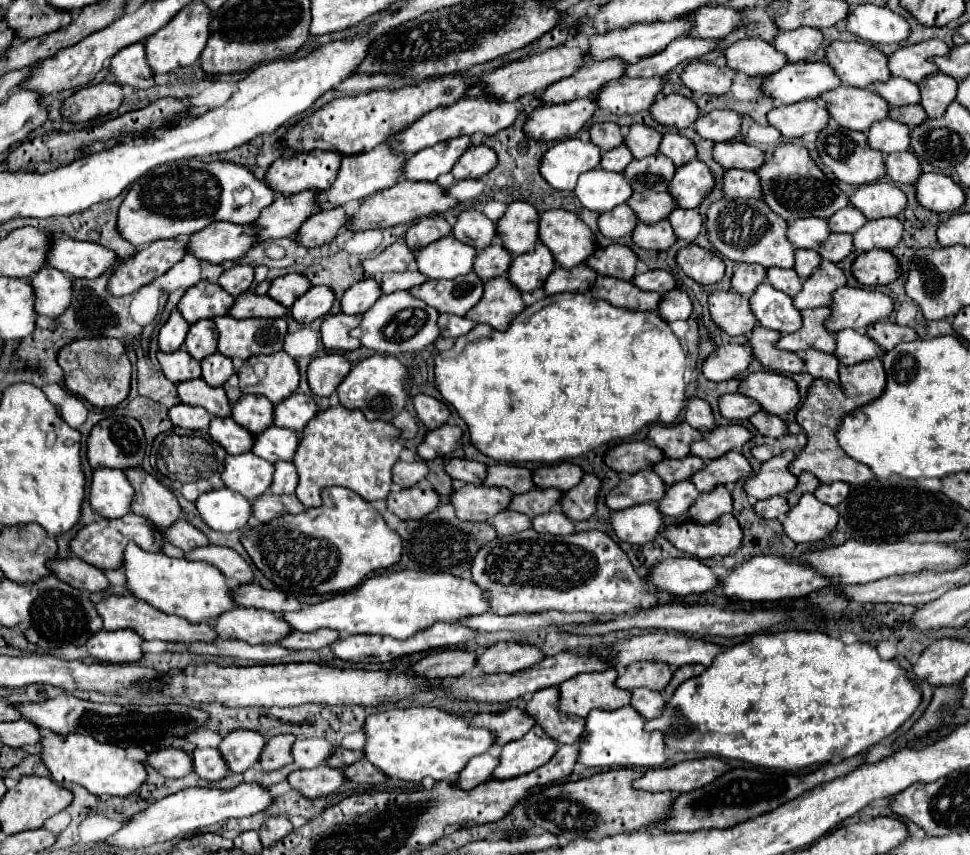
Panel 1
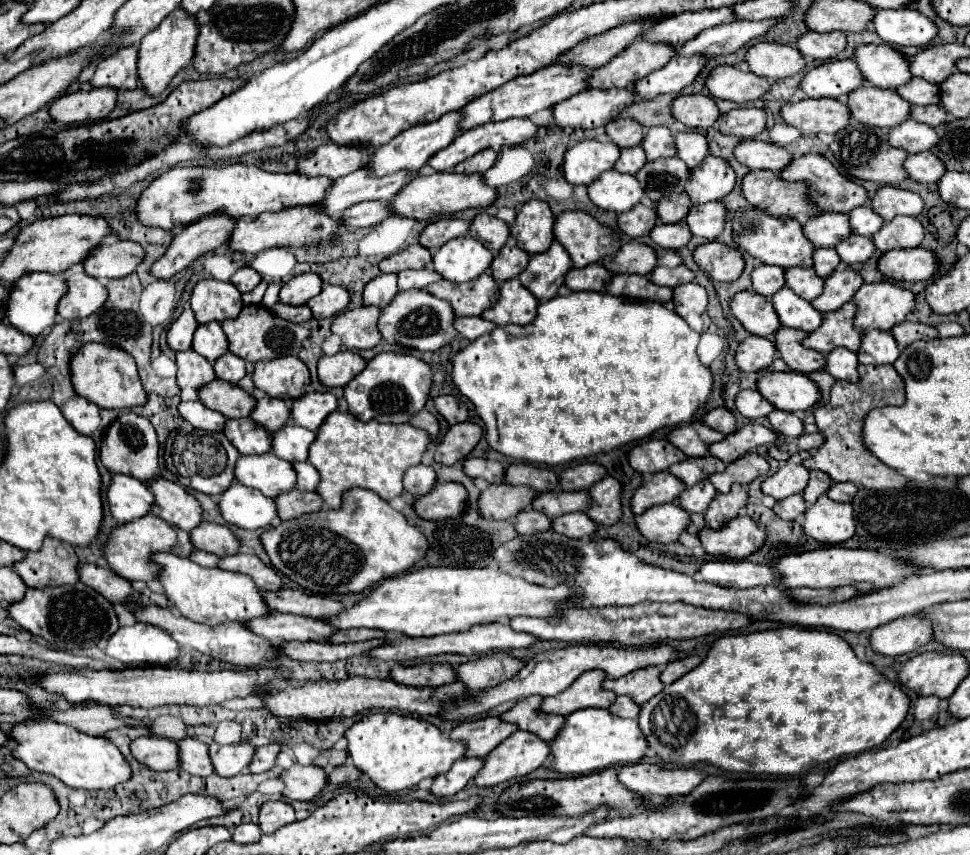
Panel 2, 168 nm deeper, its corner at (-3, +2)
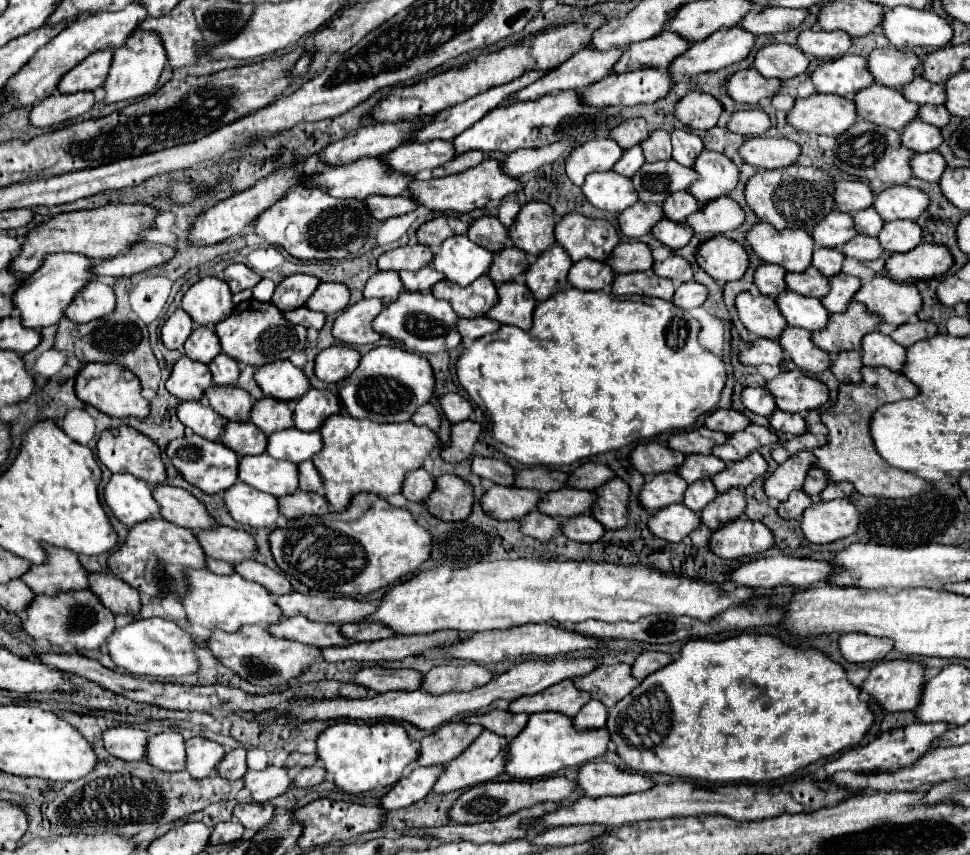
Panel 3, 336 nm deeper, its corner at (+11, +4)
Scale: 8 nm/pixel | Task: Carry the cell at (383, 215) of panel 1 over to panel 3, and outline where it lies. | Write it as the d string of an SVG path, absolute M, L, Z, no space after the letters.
M487 158L481 164L469 168L461 174L453 174L453 176L445 176L445 178L431 178L431 180L411 180L409 196L413 196L419 202L419 206L425 206L433 212L447 212L447 210L471 212L471 210L487 206L489 202L497 202L517 190L521 190L521 184L515 178L505 176L501 172L497 160Z

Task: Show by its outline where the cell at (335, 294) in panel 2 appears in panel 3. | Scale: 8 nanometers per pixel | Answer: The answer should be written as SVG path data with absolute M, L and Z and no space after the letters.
M321 282L313 292L313 298L305 302L305 306L309 306L311 310L325 314L337 314L345 310L347 304L349 304L349 288L337 282Z

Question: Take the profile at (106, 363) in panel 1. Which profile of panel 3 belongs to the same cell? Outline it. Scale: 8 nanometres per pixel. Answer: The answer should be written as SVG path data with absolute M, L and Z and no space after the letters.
M117 362L85 364L85 368L81 368L81 372L77 374L75 392L81 402L95 406L97 410L113 418L127 418L127 416L145 418L149 414L149 402L141 396L139 380L133 376L133 372L129 372L127 368L121 368L121 364Z

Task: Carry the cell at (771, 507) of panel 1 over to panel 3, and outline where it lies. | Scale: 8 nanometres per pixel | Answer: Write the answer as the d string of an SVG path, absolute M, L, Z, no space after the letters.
M795 490L795 492L789 494L789 498L785 502L779 502L777 504L777 514L781 518L793 520L793 518L801 516L807 506L811 506L811 498L803 490Z

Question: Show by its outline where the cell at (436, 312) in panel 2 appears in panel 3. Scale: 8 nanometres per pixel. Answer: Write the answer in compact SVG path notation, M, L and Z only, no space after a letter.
M401 292L399 298L391 304L387 304L383 308L383 312L373 320L373 330L381 336L387 336L391 340L397 340L401 344L405 344L409 350L415 350L419 354L435 354L435 352L443 352L443 350L451 350L461 342L461 336L457 334L457 324L459 316L453 312L451 304L445 300L437 300L431 292Z

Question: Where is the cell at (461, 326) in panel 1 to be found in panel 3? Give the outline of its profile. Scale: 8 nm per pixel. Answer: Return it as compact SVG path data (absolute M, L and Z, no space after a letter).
M481 316L481 318L471 318L471 320L459 318L459 322L457 322L459 334L461 334L461 336L467 336L467 338L473 338L473 340L479 338L479 336L485 336L485 334L495 332L499 326L501 326L499 322L489 320L489 318L485 318L485 316Z

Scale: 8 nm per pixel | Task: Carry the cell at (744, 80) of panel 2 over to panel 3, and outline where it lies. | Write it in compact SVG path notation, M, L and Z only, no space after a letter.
M755 68L739 70L725 80L725 88L735 102L757 104L761 98L773 96L781 86L781 80L765 78Z

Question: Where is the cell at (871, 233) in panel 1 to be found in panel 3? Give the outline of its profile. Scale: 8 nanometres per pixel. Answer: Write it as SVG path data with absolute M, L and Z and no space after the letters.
M893 220L885 222L877 238L887 252L909 252L921 244L921 228L911 220Z

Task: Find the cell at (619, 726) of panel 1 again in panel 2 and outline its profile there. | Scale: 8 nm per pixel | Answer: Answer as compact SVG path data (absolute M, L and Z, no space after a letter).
M587 708L587 710L575 710L565 716L563 728L549 742L549 748L553 756L549 766L551 770L559 774L567 774L567 776L583 776L595 770L631 764L639 760L645 754L647 742L635 720L611 718L607 710Z

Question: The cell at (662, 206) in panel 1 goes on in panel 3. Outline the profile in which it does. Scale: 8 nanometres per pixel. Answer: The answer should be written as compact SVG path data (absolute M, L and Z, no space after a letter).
M673 192L673 196L669 196L663 204L665 218L673 222L683 222L689 214L697 210L699 210L699 202L689 192Z

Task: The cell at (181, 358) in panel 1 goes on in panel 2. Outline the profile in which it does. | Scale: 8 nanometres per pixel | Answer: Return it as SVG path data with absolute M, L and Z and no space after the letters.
M193 350L177 352L177 366L179 366L179 372L177 372L179 388L189 386L189 388L199 390L201 386L205 386L217 378L213 364Z

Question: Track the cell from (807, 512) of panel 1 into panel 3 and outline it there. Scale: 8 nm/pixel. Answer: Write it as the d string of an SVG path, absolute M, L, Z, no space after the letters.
M847 500L813 502L801 518L801 530L805 538L813 544L829 544L839 538L851 536L857 530L859 512Z

